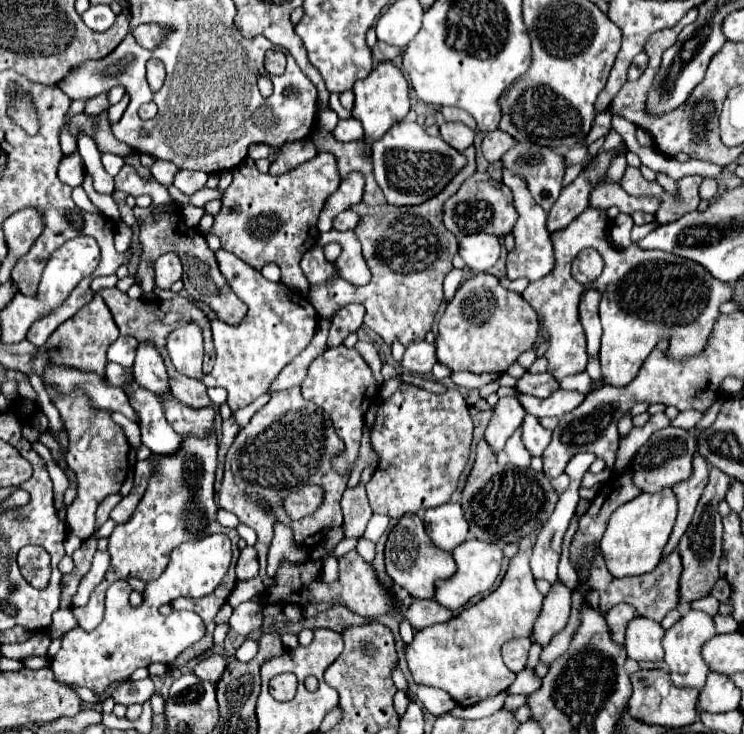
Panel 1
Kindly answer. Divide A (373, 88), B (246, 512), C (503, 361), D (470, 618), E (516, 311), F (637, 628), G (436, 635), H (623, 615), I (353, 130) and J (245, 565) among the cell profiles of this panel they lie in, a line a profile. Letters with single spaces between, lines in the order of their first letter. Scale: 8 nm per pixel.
A
B
C E
D G
F
H
I
J

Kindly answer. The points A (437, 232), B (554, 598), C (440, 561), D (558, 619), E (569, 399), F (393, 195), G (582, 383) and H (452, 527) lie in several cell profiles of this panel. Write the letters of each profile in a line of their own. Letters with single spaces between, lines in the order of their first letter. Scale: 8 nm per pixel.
A
B D
C
E
F
G
H

